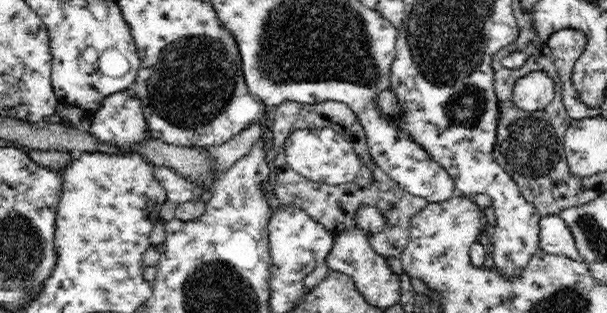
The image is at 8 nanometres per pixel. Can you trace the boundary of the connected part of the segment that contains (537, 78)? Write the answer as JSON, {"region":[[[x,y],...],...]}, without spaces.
{"region":[[[531,71],[516,80],[511,99],[523,112],[543,111],[553,101],[553,80],[546,71]]]}

